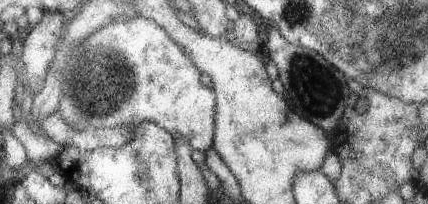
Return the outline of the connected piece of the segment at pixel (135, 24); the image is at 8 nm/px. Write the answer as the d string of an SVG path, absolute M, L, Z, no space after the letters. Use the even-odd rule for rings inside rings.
M135 16L131 19L115 18L112 22L106 23L65 56L60 78L63 80L63 87L57 111L65 121L79 130L106 129L150 121L166 129L174 137L191 137L189 143L193 150L205 151L213 143L215 95L209 87L201 85L201 72L183 48L153 20Z

